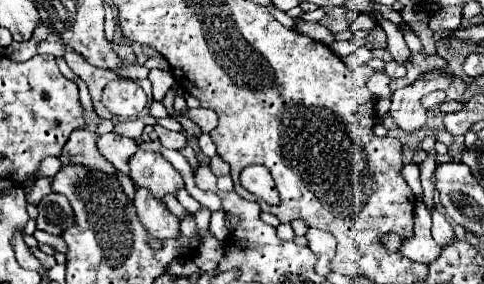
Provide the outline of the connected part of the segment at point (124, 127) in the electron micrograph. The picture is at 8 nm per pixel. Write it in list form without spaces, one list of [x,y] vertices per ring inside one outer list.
[[[145,116],[145,118],[137,118],[137,120],[125,120],[125,122],[117,122],[115,124],[115,134],[119,136],[127,136],[127,138],[139,138],[145,130],[145,126],[155,126],[155,118]]]

